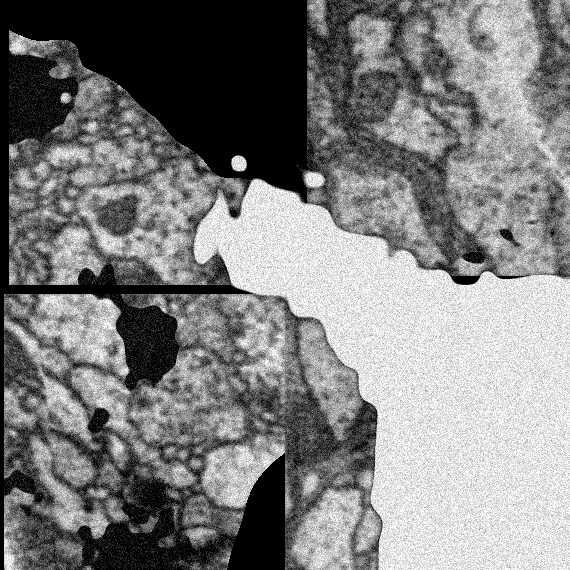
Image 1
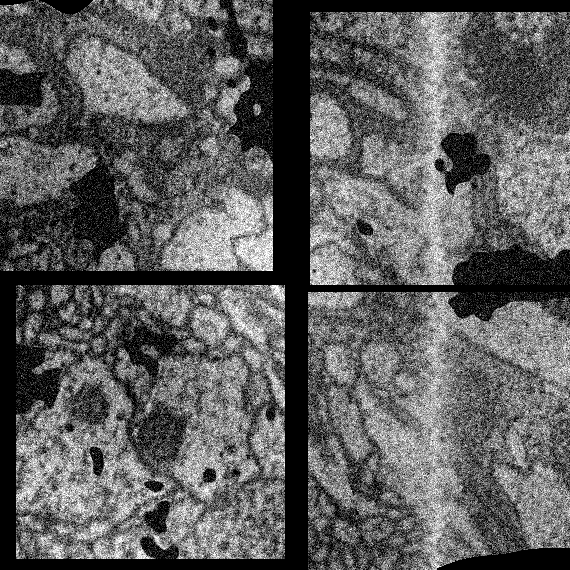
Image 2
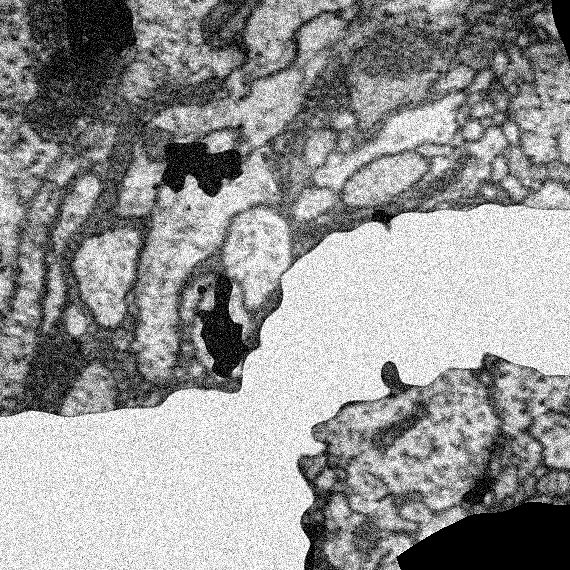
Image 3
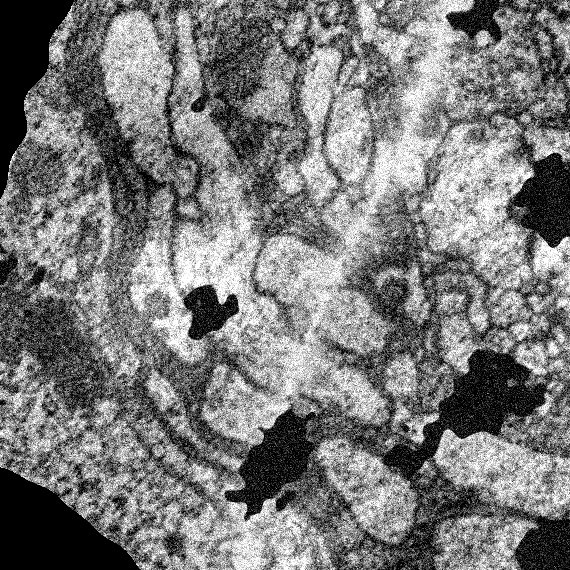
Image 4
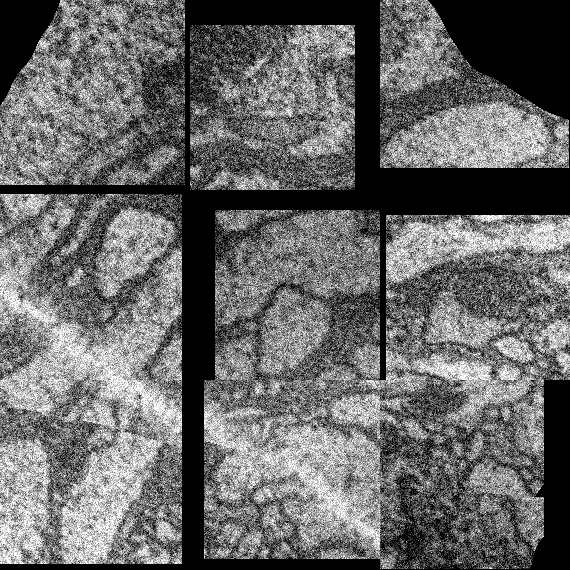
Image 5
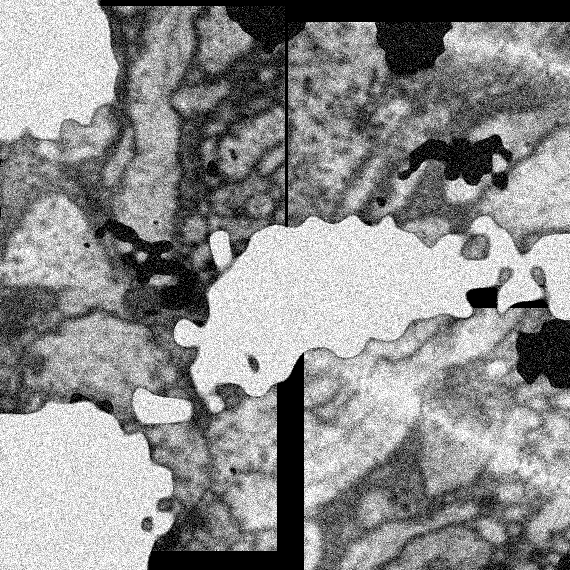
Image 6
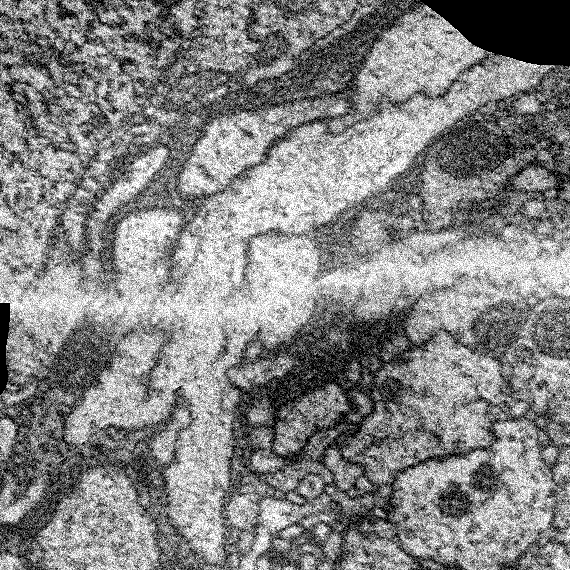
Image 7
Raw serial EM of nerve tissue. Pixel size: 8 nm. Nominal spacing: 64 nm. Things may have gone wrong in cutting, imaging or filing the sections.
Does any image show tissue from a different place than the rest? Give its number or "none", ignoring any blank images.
none

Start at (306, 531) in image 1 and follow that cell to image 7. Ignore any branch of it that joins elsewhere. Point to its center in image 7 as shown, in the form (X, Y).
(144, 243)

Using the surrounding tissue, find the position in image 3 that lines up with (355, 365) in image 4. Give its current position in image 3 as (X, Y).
(182, 349)

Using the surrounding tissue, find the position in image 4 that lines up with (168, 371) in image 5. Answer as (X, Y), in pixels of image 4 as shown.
(362, 340)

